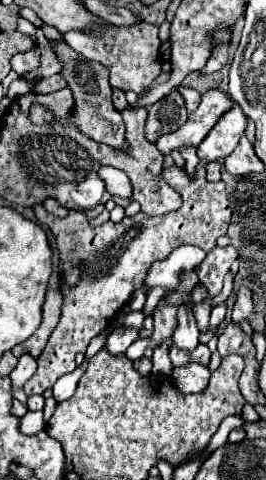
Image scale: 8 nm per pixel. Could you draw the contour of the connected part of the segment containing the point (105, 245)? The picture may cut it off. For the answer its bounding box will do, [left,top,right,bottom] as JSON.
[23,163,231,395]

